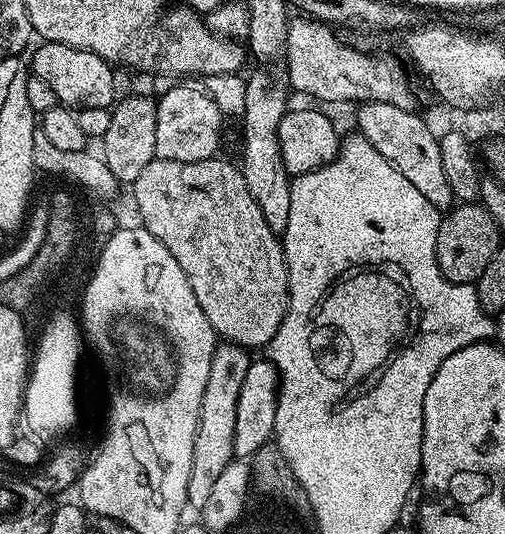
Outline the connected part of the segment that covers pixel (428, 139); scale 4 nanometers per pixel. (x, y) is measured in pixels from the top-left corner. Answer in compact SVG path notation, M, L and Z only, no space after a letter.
M364 102L357 110L357 133L363 134L368 144L372 144L372 148L376 148L376 152L380 152L380 156L384 156L384 160L388 160L388 164L392 164L400 176L406 177L439 212L451 209L456 199L444 174L439 135L430 131L429 124L418 112L383 102Z

